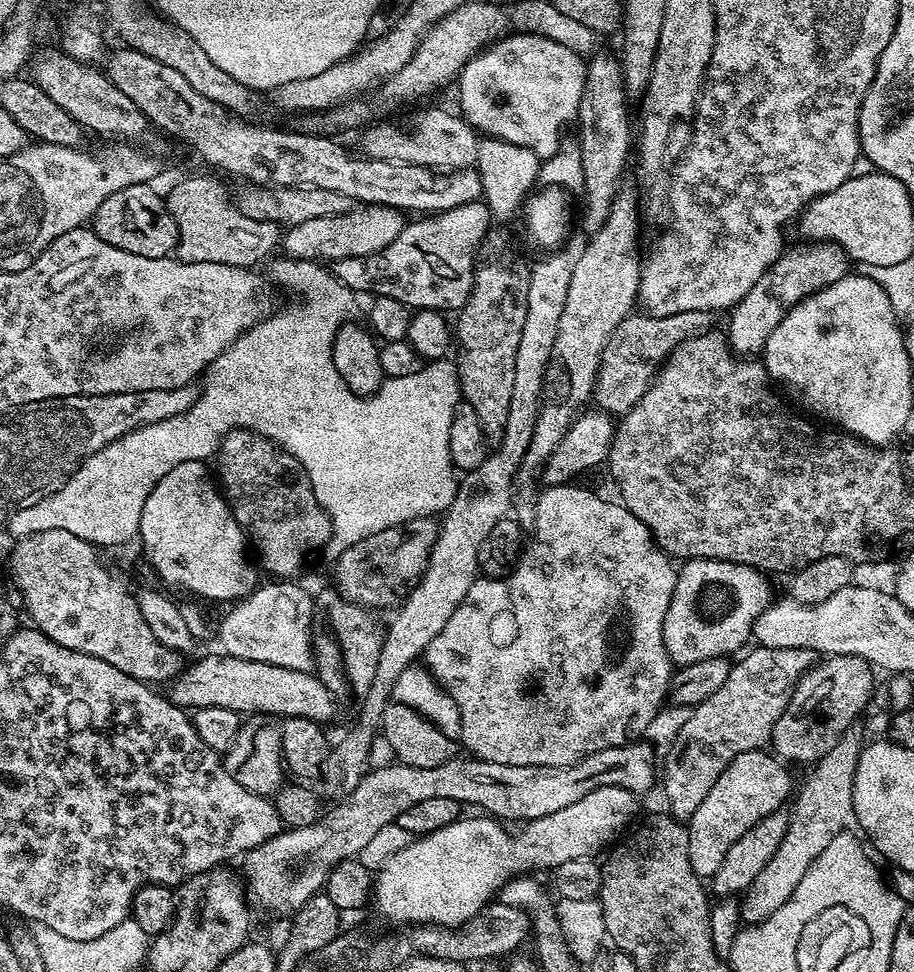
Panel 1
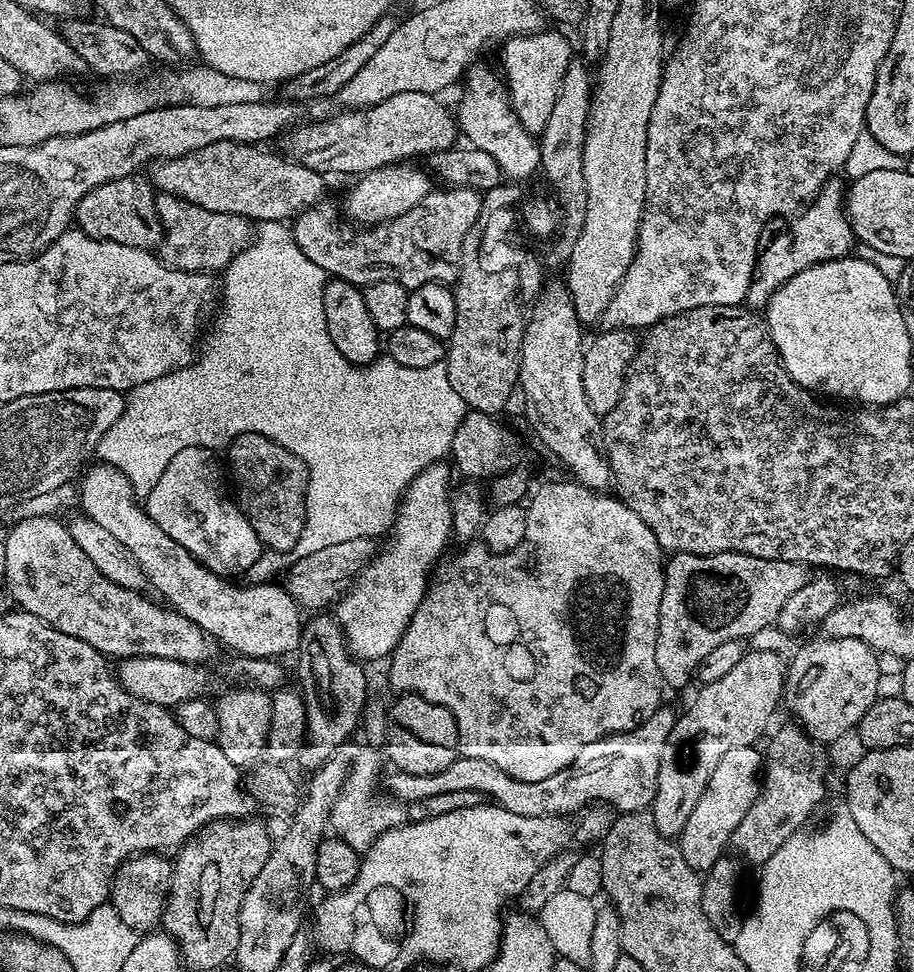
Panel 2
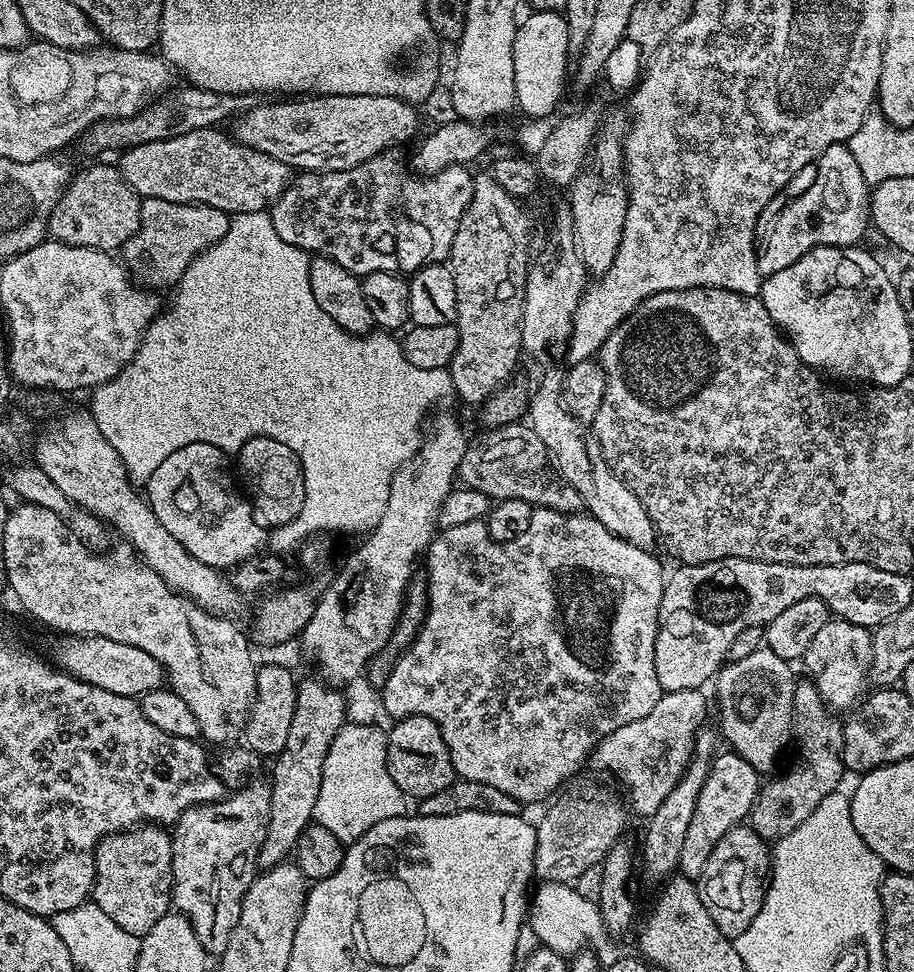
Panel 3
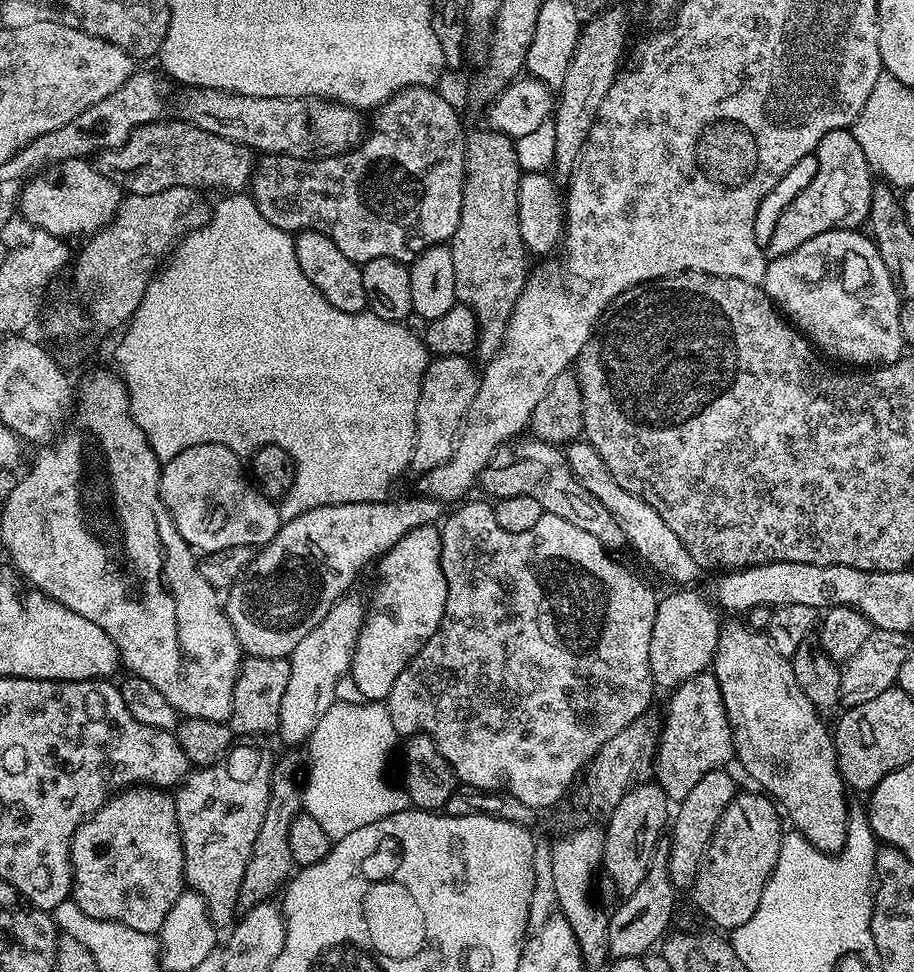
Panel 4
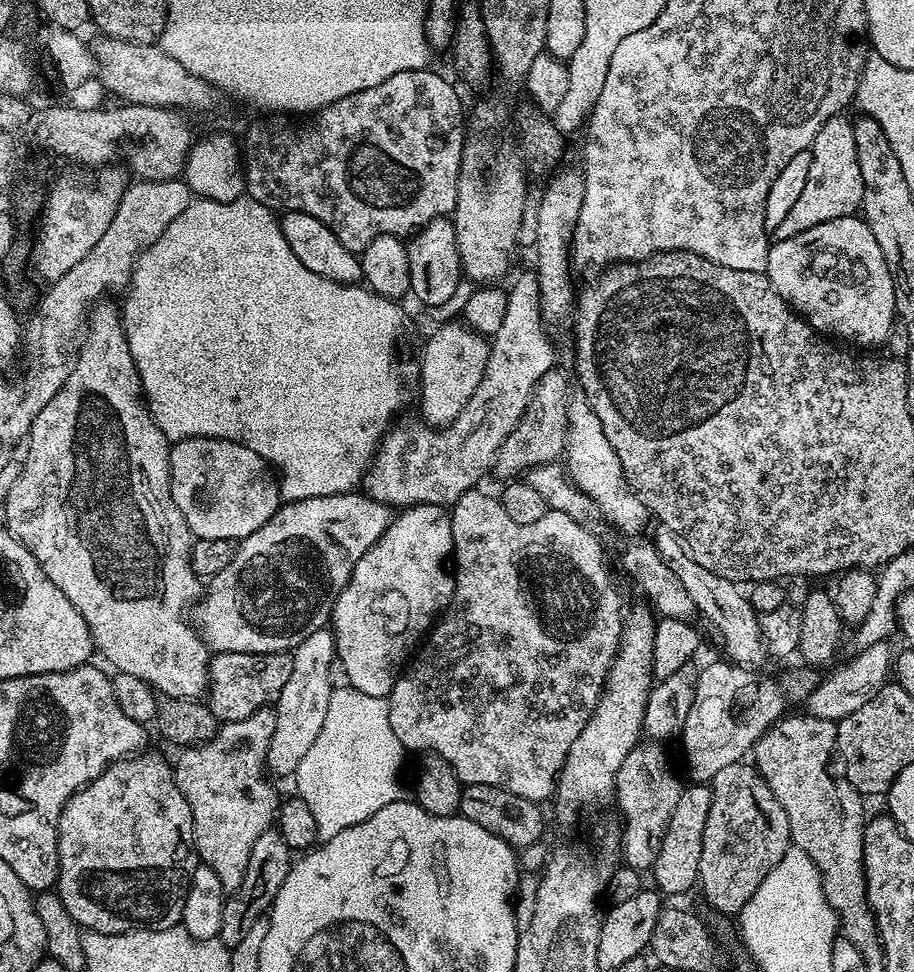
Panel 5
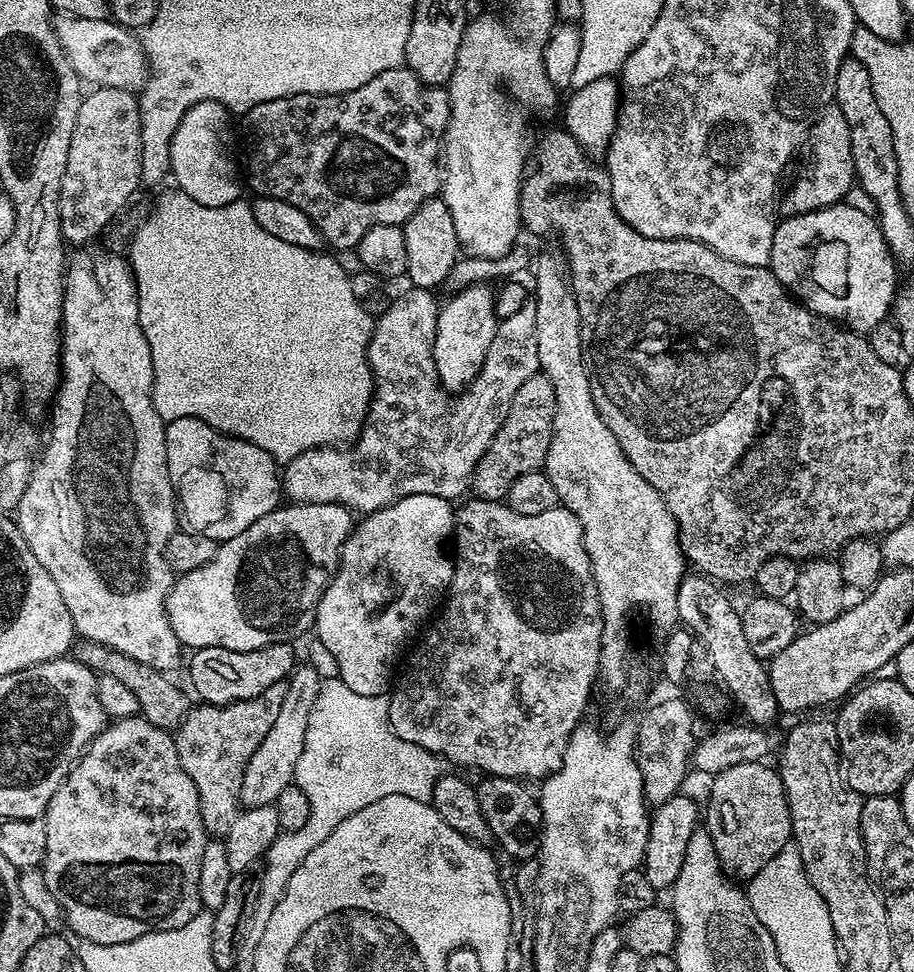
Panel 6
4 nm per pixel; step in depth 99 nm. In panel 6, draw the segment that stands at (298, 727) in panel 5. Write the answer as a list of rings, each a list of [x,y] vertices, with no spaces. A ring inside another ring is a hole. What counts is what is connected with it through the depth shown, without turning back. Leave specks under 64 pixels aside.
[[[309,666],[297,667],[287,681],[288,693],[282,702],[282,710],[278,710],[278,718],[274,718],[274,726],[266,738],[250,754],[250,762],[246,762],[242,774],[242,790],[240,802],[245,809],[268,808],[275,805],[278,794],[282,790],[293,787],[296,778],[298,758],[302,754],[302,746],[306,742],[306,726],[310,722],[310,710],[318,698],[322,679],[316,670]]]

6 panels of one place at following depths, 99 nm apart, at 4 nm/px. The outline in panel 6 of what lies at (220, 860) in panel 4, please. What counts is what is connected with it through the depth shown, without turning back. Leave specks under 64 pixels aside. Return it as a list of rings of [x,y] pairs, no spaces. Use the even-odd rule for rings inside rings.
[[[281,682],[270,686],[270,690],[262,690],[258,698],[246,698],[233,704],[197,703],[174,732],[178,758],[192,775],[200,795],[202,822],[209,833],[224,832],[222,843],[226,850],[226,862],[230,862],[233,874],[247,873],[248,866],[263,857],[275,834],[281,831],[276,817],[269,819],[268,808],[242,810],[240,791],[246,762],[250,762],[250,754],[258,750],[262,738],[270,734],[287,693],[287,683]],[[267,816],[271,830],[264,832],[268,828],[264,821]]]

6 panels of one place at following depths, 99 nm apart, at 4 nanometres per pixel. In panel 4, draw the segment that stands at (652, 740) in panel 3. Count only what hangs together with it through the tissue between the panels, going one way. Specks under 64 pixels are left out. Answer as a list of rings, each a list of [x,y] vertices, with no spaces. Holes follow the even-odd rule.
[[[697,671],[695,676],[675,685],[672,694],[668,700],[668,713],[662,716],[662,727],[654,749],[654,780],[668,795],[669,801],[679,802],[690,794],[690,790],[694,790],[694,785],[706,774],[723,769],[727,765],[724,763],[733,759],[734,749],[722,690],[711,671]]]

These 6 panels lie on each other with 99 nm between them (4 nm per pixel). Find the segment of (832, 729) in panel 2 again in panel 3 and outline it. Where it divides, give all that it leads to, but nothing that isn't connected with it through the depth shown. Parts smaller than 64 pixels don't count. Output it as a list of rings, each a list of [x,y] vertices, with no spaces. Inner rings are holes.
[[[829,618],[826,626],[818,630],[814,642],[810,642],[810,650],[806,650],[802,661],[802,667],[808,671],[805,672],[807,679],[812,681],[818,694],[822,694],[824,701],[833,710],[848,707],[851,709],[865,695],[864,687],[869,687],[870,684],[868,671],[871,665],[872,632],[854,622],[846,622],[839,618]]]

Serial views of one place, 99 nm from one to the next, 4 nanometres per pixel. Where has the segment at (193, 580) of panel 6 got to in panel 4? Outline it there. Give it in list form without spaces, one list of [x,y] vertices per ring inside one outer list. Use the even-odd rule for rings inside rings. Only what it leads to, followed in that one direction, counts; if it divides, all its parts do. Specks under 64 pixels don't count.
[[[427,494],[415,495],[410,497],[409,500],[400,500],[397,504],[392,504],[393,502],[388,500],[379,500],[378,502],[350,502],[349,504],[335,504],[334,506],[318,506],[314,510],[306,510],[306,514],[298,514],[298,518],[283,521],[278,534],[274,534],[272,541],[263,545],[255,553],[252,566],[247,573],[241,576],[231,588],[227,589],[226,599],[223,601],[224,611],[228,613],[230,626],[234,626],[234,634],[238,638],[241,649],[248,656],[261,656],[262,658],[291,657],[294,646],[298,646],[298,642],[302,642],[302,638],[306,638],[306,634],[310,634],[310,630],[314,630],[314,626],[318,626],[318,622],[322,622],[322,618],[326,618],[328,611],[340,601],[341,596],[351,589],[348,587],[355,582],[356,575],[363,570],[364,566],[372,558],[374,560],[387,552],[389,548],[394,547],[410,530],[414,530],[418,526],[426,526],[427,524],[435,525],[445,515],[446,508],[441,501],[435,500],[434,497]]]

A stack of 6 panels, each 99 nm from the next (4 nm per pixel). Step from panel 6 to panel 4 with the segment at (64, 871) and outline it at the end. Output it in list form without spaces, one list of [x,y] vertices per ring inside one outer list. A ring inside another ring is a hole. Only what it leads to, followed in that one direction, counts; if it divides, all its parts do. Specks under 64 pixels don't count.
[[[133,786],[123,789],[109,796],[108,801],[93,816],[89,816],[87,820],[83,820],[78,826],[78,830],[72,839],[72,895],[70,898],[76,903],[78,910],[83,910],[86,914],[90,914],[90,918],[118,922],[122,926],[130,926],[130,930],[156,934],[159,933],[162,922],[166,922],[166,914],[170,914],[170,906],[174,906],[174,902],[178,902],[178,898],[185,891],[182,834],[178,826],[176,797],[171,791],[151,786]]]

